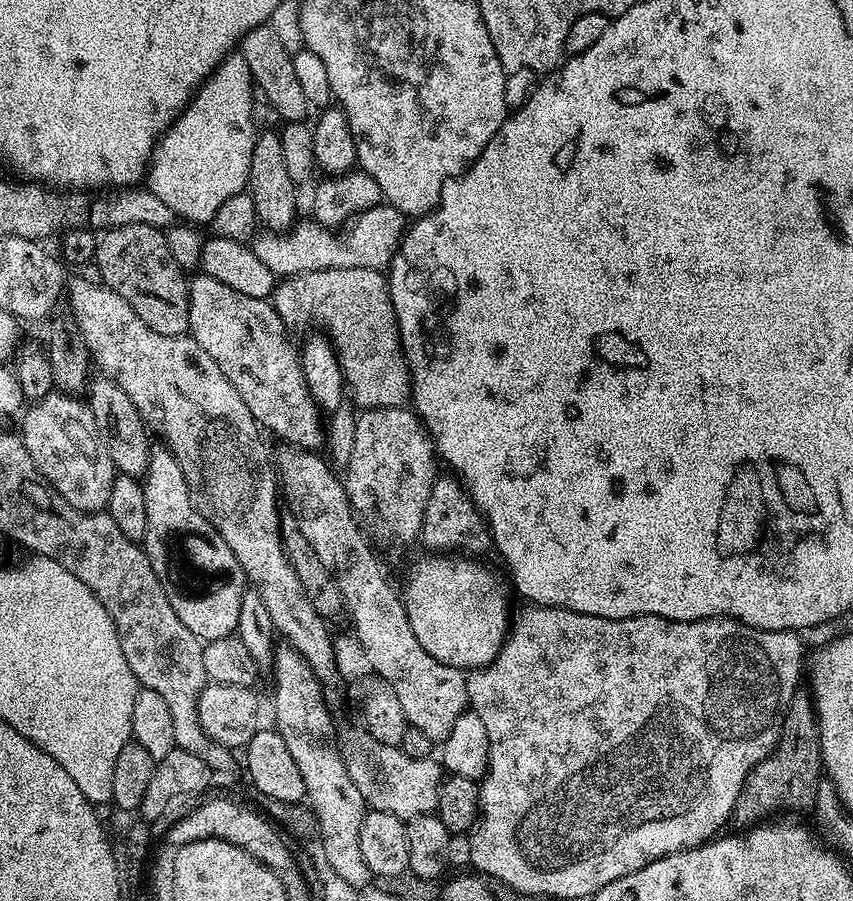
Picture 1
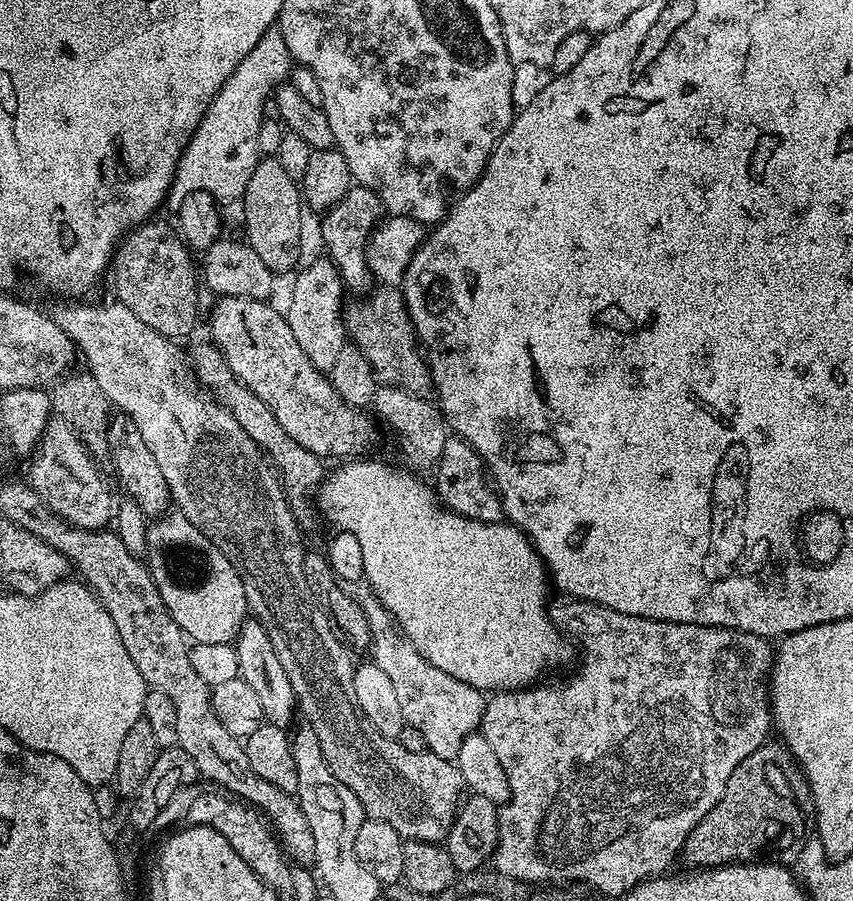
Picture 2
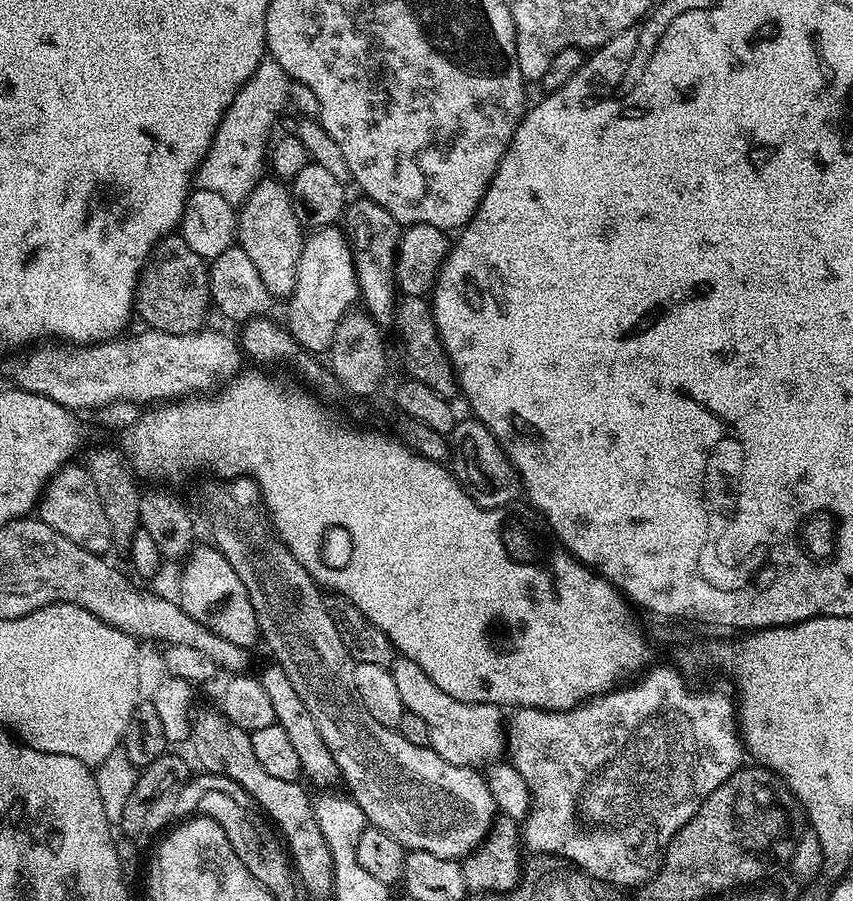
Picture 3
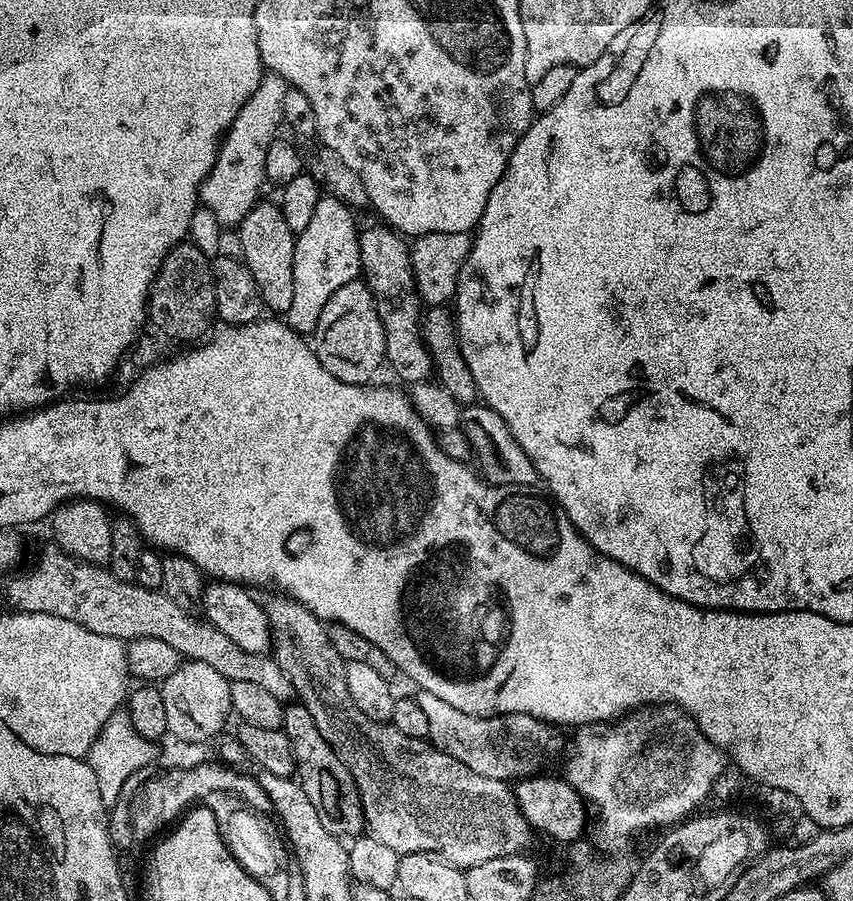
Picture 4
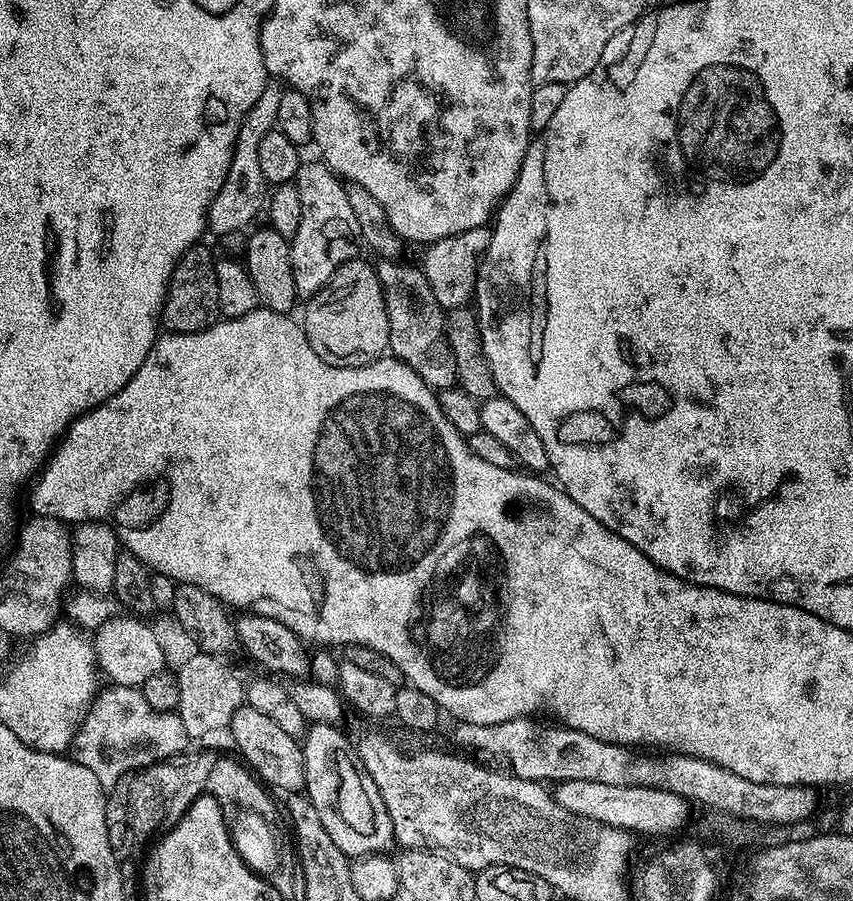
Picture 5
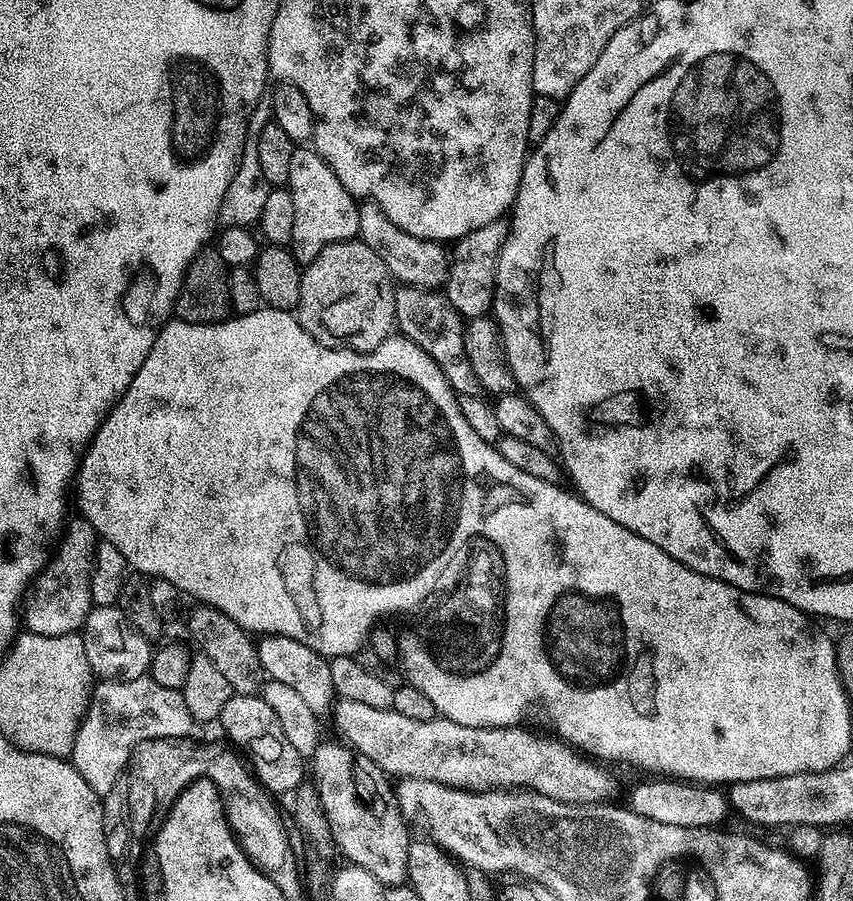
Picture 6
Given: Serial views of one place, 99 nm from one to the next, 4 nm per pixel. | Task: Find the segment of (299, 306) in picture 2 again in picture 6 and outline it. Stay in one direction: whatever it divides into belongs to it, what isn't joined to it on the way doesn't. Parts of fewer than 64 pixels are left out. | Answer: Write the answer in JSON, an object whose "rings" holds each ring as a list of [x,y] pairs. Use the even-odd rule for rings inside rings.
{"rings":[[[297,146],[290,158],[290,178],[286,185],[294,198],[294,234],[290,251],[301,266],[314,262],[326,246],[359,237],[358,200],[338,182],[338,174],[317,154],[315,147]]]}

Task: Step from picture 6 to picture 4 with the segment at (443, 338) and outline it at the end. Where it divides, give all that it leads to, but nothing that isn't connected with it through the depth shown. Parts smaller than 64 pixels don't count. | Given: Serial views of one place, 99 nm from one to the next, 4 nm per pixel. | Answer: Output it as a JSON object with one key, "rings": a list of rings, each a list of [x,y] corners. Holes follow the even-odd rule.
{"rings":[[[375,222],[360,232],[360,271],[362,279],[372,292],[378,318],[384,331],[384,359],[408,386],[429,379],[433,375],[432,355],[420,333],[422,301],[412,269],[410,244],[395,228]]]}

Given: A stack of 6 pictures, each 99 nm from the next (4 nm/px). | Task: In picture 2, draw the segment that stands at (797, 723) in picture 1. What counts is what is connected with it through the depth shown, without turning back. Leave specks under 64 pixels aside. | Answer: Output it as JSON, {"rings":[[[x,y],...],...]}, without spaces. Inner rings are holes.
{"rings":[[[764,743],[761,748],[754,750],[750,758],[746,758],[730,774],[730,782],[726,782],[726,790],[722,798],[694,826],[692,833],[686,838],[682,860],[692,864],[693,869],[721,868],[723,864],[739,864],[741,862],[756,862],[761,859],[764,851],[768,851],[773,861],[785,866],[791,865],[798,858],[802,846],[810,835],[810,813],[813,811],[812,791],[803,770],[792,756],[792,751],[785,748],[783,743]]]}

